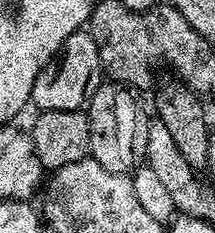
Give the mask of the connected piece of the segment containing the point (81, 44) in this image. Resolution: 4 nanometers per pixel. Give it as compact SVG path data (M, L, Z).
M87 29L70 33L60 51L38 73L32 90L31 106L41 111L78 111L94 97L105 78L104 66L98 57L98 45Z

